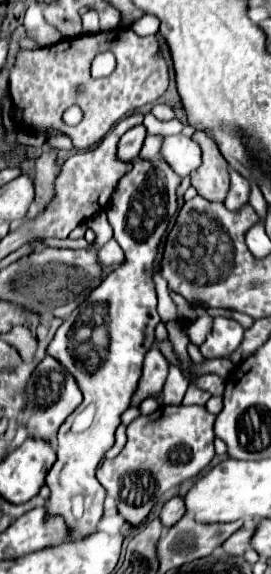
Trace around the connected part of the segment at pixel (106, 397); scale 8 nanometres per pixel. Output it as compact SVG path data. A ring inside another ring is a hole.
M138 158L132 162L132 168L120 178L110 198L110 206L106 208L108 222L114 228L114 240L124 250L126 262L112 270L90 292L90 298L86 298L86 302L82 302L82 306L64 320L48 346L48 354L58 358L64 370L74 374L74 380L84 396L84 402L58 430L58 460L46 476L46 484L50 488L48 512L64 516L76 538L96 532L96 524L102 518L106 490L96 480L94 472L104 458L104 452L114 444L114 430L120 424L120 414L130 404L130 396L134 394L142 372L142 360L152 348L154 328L160 322L152 276L158 246L168 228L176 222L180 210L176 196L178 186L180 176L174 174L162 158ZM88 404L96 404L92 424L86 430L72 430L74 420Z

